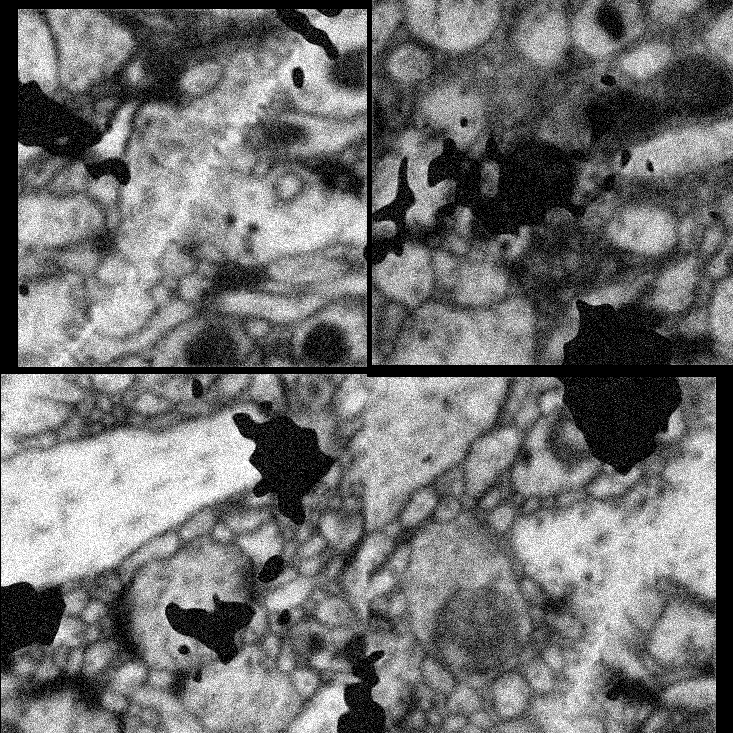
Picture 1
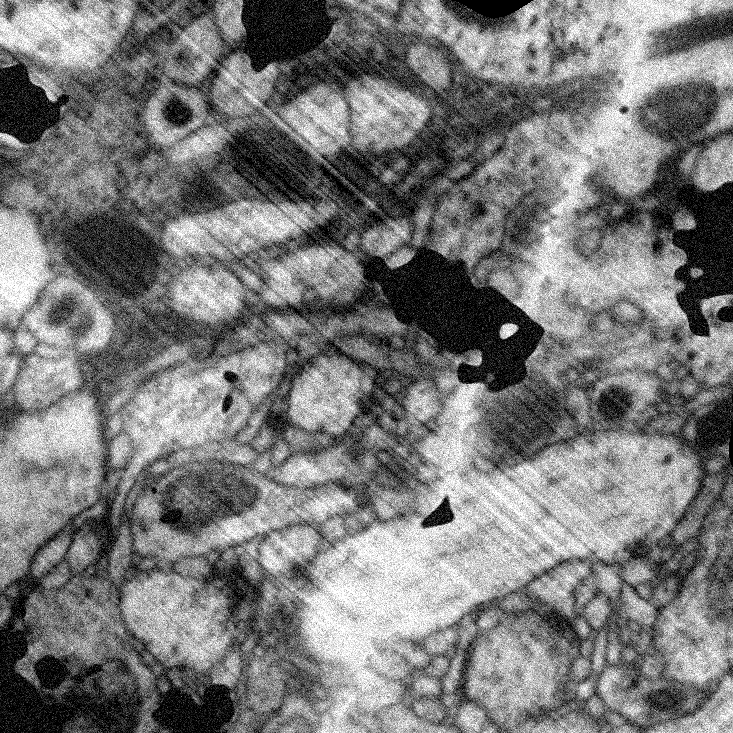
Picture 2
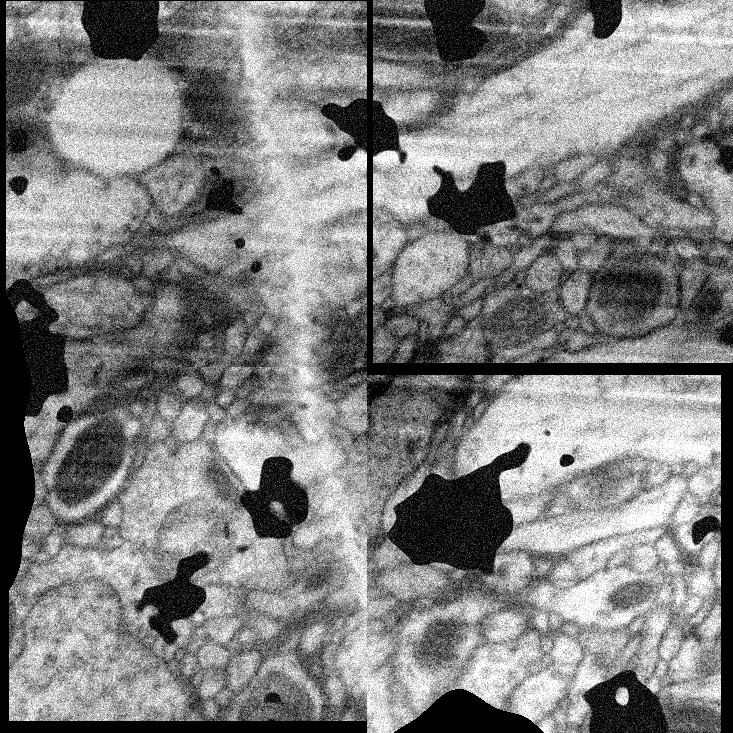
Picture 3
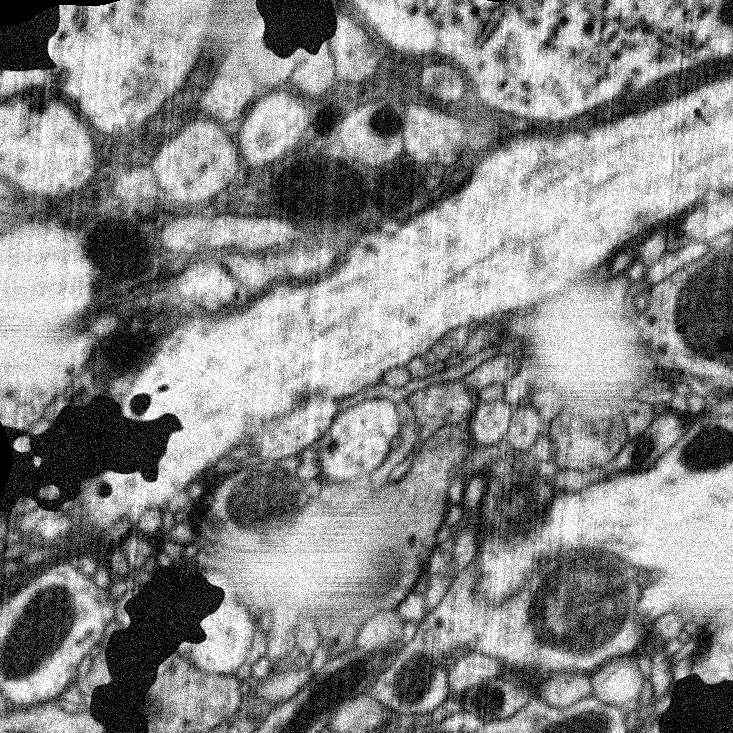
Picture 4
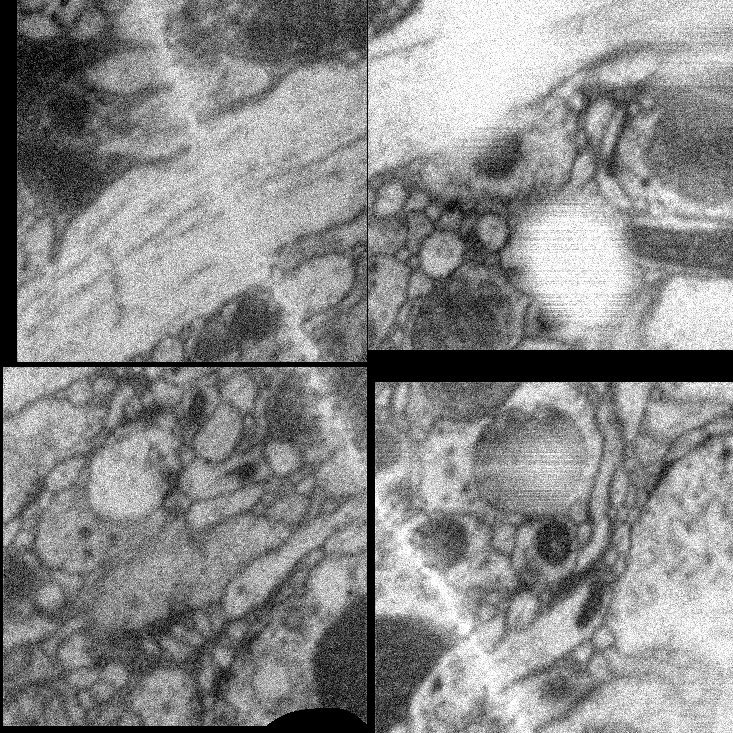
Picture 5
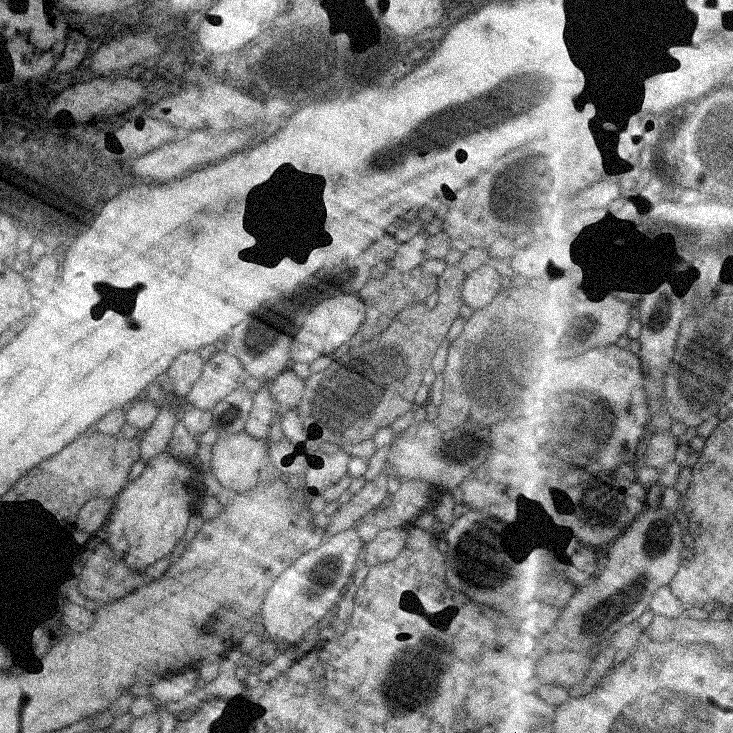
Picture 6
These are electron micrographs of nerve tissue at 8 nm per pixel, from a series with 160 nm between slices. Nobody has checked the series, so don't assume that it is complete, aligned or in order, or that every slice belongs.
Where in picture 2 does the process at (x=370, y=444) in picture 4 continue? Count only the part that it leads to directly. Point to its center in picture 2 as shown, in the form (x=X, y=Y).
(x=331, y=389)

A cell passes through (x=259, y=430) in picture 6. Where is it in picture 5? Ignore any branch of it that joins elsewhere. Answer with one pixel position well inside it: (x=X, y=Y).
(x=239, y=392)

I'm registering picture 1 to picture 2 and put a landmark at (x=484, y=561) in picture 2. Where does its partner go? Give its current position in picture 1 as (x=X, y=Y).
(x=156, y=503)

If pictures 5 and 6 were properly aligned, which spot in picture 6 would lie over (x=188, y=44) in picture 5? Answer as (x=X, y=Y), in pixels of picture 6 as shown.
(x=197, y=83)

